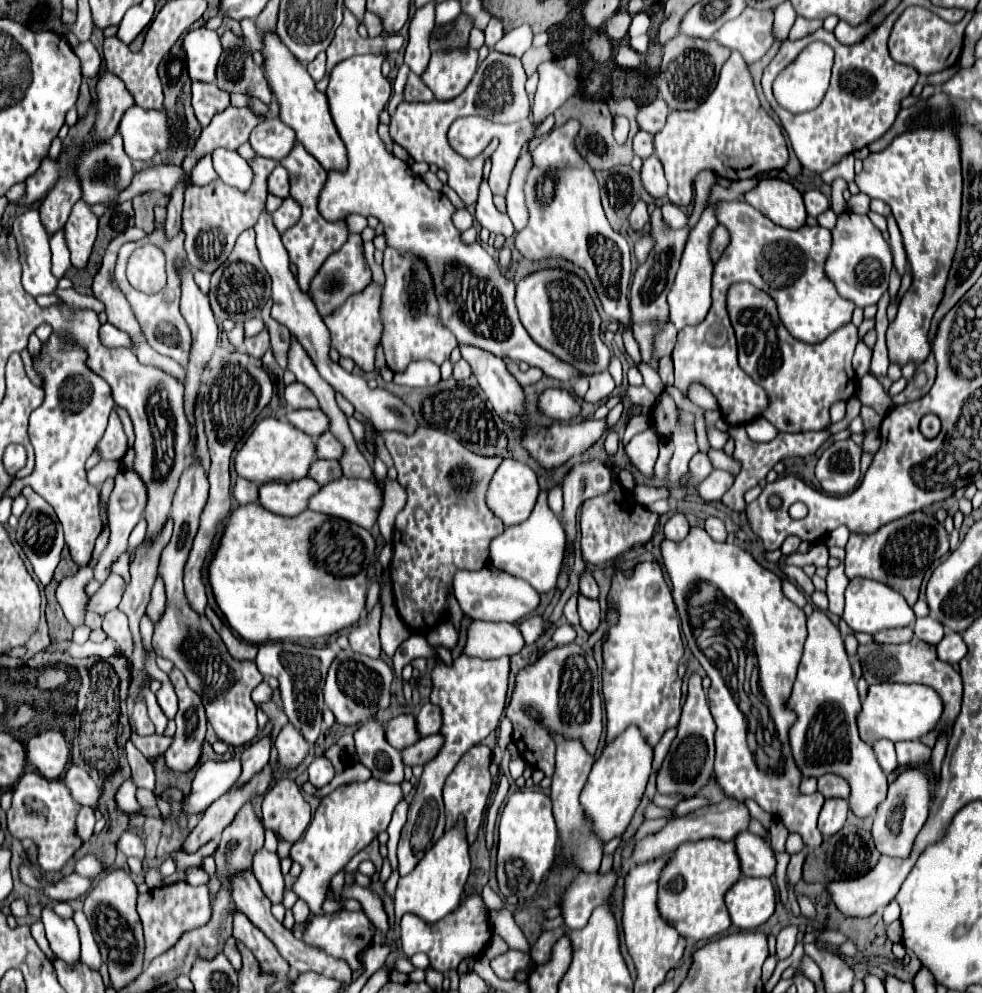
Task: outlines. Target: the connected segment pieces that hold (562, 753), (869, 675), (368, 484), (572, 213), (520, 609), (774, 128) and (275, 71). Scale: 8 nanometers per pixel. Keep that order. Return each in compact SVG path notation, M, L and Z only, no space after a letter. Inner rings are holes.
M556 738L558 750L556 750L556 772L552 776L552 804L554 804L554 818L558 824L558 832L560 832L560 842L564 846L564 854L568 858L576 858L578 866L584 872L598 872L600 868L600 860L602 860L602 846L600 842L588 832L588 824L584 820L584 812L580 812L580 802L578 796L586 784L588 772L594 764L594 758L590 754L586 754L586 750L582 748L582 744L578 740L568 740L568 738Z
M910 640L906 644L860 644L858 646L858 656L862 662L862 672L864 672L864 680L868 684L880 684L880 682L918 682L918 684L926 684L932 686L944 702L944 714L942 720L938 724L938 728L934 732L930 732L928 736L922 738L922 742L926 746L934 746L936 742L936 734L940 728L950 730L954 718L960 712L960 700L962 700L962 678L960 674L954 670L952 664L948 662L940 662L940 658L936 656L936 648L932 644L924 644L924 640Z
M362 478L334 480L334 482L322 486L320 492L310 498L310 510L330 514L336 518L344 518L348 522L354 522L354 524L366 528L366 530L372 530L372 526L378 522L378 514L382 510L382 504L384 504L384 494L378 488L378 484L372 480L362 480Z
M568 120L564 126L554 128L548 138L532 150L534 168L524 188L530 222L516 234L516 248L530 260L558 256L582 266L590 274L606 314L612 320L628 324L628 288L632 280L630 248L626 238L614 232L604 216L596 174L588 168L580 152L576 152L576 132L580 132L580 122ZM544 186L550 186L552 194L548 194Z
M482 568L478 572L458 572L454 578L454 596L460 608L472 620L500 620L516 624L532 614L540 604L540 594L524 580L498 568Z
M732 52L732 56L726 60L714 92L708 96L704 104L700 104L700 108L670 112L666 126L654 136L654 148L666 170L668 200L680 208L686 208L690 204L692 180L700 170L712 170L716 176L736 182L736 180L754 178L756 174L762 174L768 170L784 170L784 166L788 164L786 140L780 134L780 126L762 108L750 68L740 56L740 52Z
M262 32L262 68L264 76L272 88L272 94L280 106L280 120L294 128L298 142L324 166L324 170L342 172L347 168L347 151L342 142L332 116L328 112L326 94L316 90L314 80L308 76L308 70L296 60L296 56L280 42L276 32Z

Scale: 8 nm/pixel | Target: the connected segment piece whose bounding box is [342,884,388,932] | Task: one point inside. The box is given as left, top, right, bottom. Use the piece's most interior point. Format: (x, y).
(372, 905)

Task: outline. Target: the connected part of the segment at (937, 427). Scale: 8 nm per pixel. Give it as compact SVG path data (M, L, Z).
M934 414L924 416L920 421L920 431L926 438L936 438L941 430L941 421Z

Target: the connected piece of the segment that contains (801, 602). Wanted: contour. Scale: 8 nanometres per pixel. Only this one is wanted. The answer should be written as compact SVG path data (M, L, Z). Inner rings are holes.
M782 580L782 590L784 590L784 596L786 596L788 600L792 600L798 608L804 608L804 606L806 606L806 598L804 598L804 594L802 594L792 582Z

